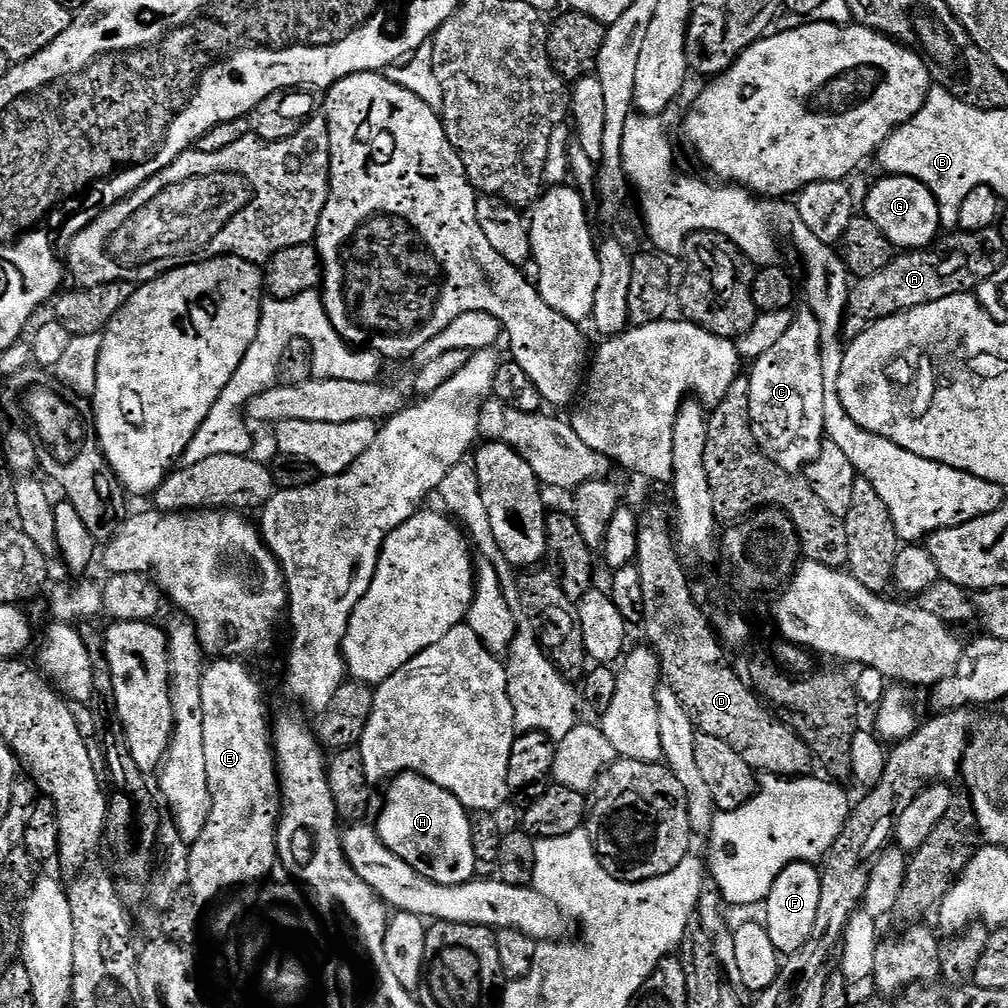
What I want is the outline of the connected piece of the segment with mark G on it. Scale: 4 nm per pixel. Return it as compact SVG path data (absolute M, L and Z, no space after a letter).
M912 176L883 177L868 192L864 200L863 215L868 217L882 234L888 236L888 240L896 250L911 250L927 248L936 242L939 237L942 222L940 204L922 182L918 182Z

